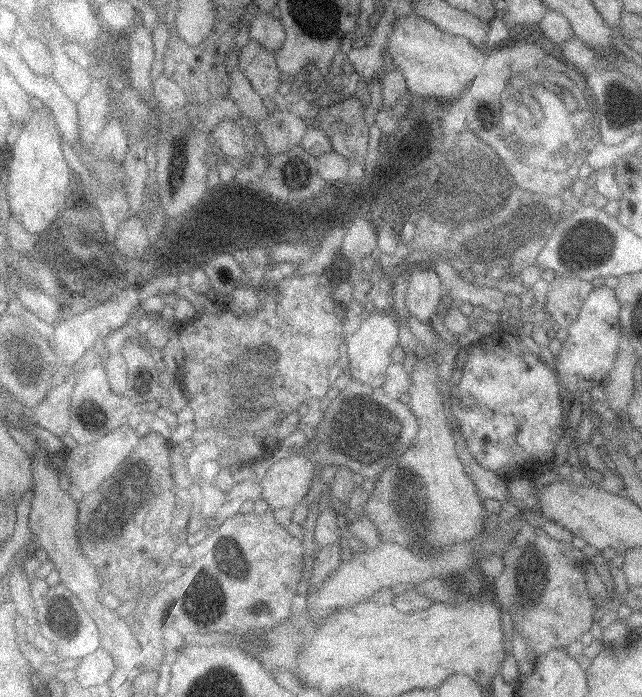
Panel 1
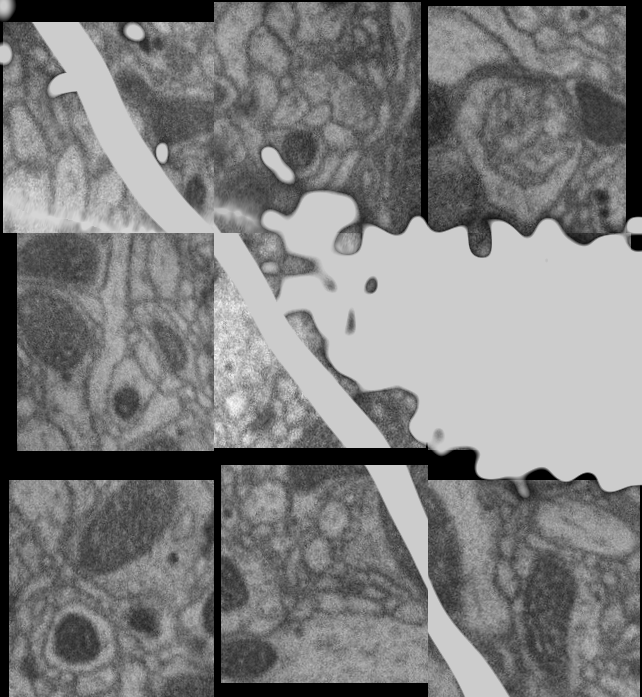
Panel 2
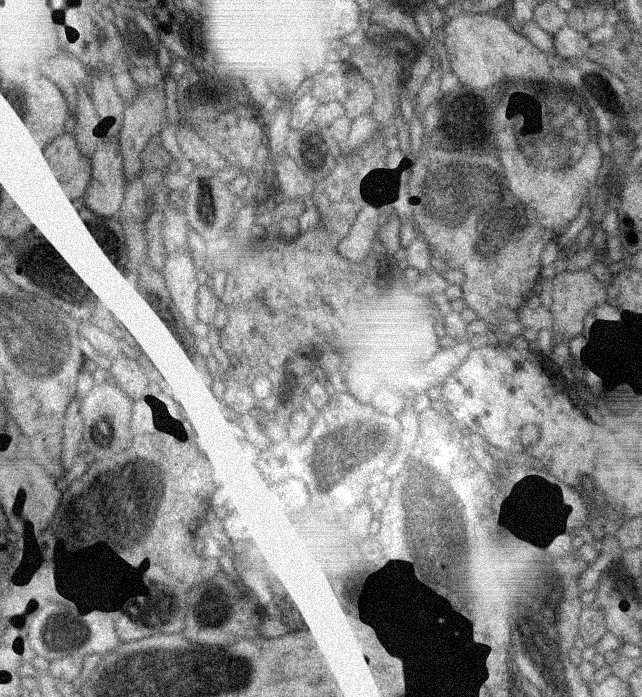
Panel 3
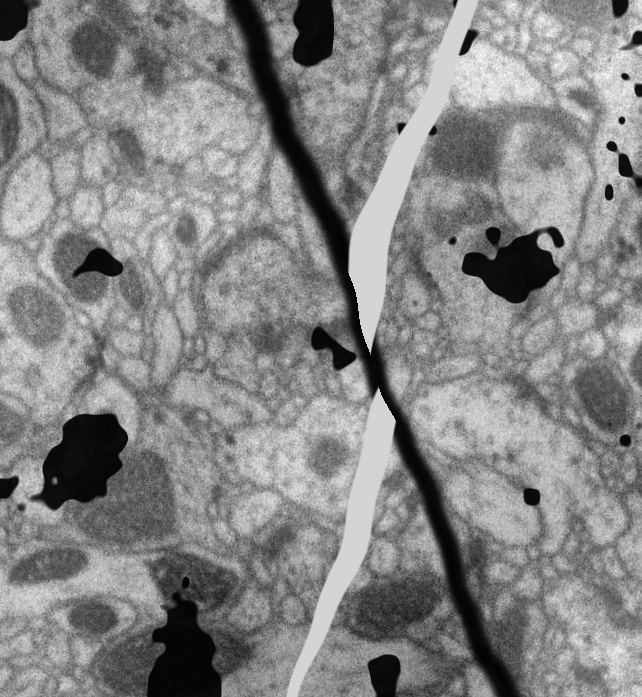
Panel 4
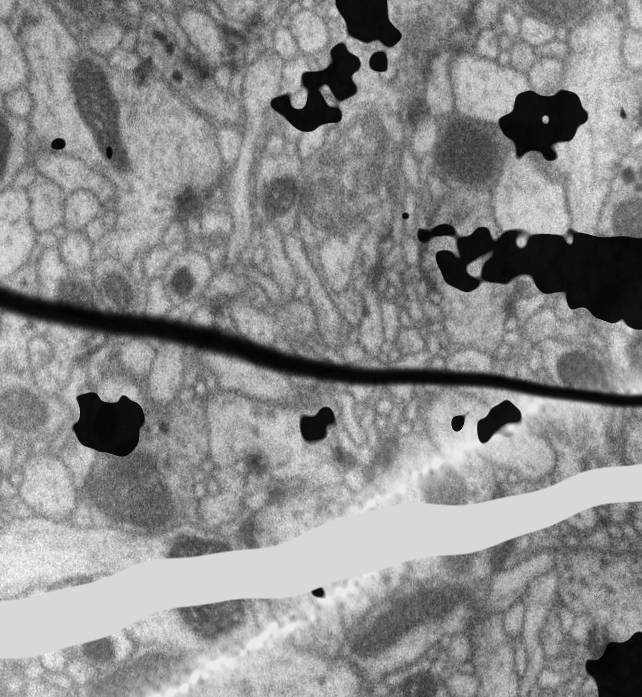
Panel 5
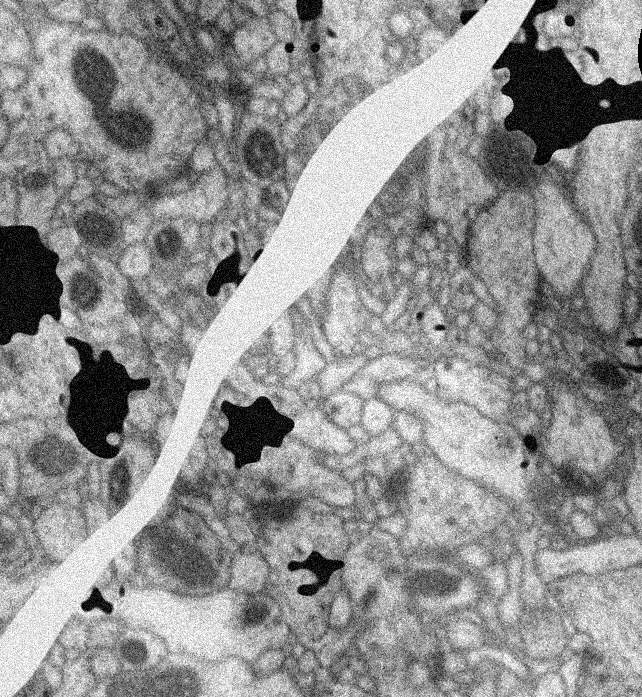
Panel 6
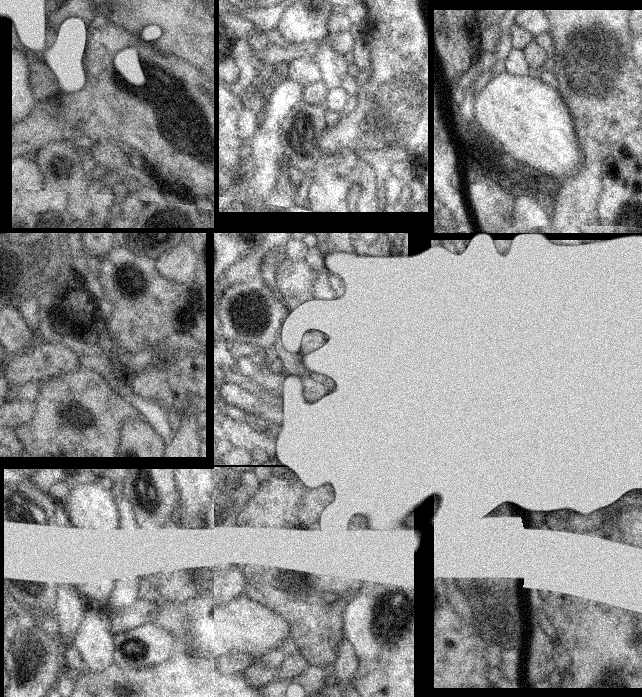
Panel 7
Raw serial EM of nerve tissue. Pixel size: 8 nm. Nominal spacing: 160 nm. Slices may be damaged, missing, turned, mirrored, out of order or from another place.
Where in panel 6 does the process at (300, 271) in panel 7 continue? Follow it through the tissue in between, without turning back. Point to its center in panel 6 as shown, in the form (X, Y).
(311, 365)

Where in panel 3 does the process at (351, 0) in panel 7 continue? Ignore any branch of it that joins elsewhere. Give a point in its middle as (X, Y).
(337, 12)

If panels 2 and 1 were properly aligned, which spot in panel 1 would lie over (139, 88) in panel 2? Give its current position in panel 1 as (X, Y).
(119, 95)

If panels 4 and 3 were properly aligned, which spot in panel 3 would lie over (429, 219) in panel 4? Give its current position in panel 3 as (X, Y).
(447, 202)

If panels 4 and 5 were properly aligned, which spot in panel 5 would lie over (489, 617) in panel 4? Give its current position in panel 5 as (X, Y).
(513, 599)

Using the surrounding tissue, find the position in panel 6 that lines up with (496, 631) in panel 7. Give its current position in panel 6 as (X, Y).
(464, 605)

